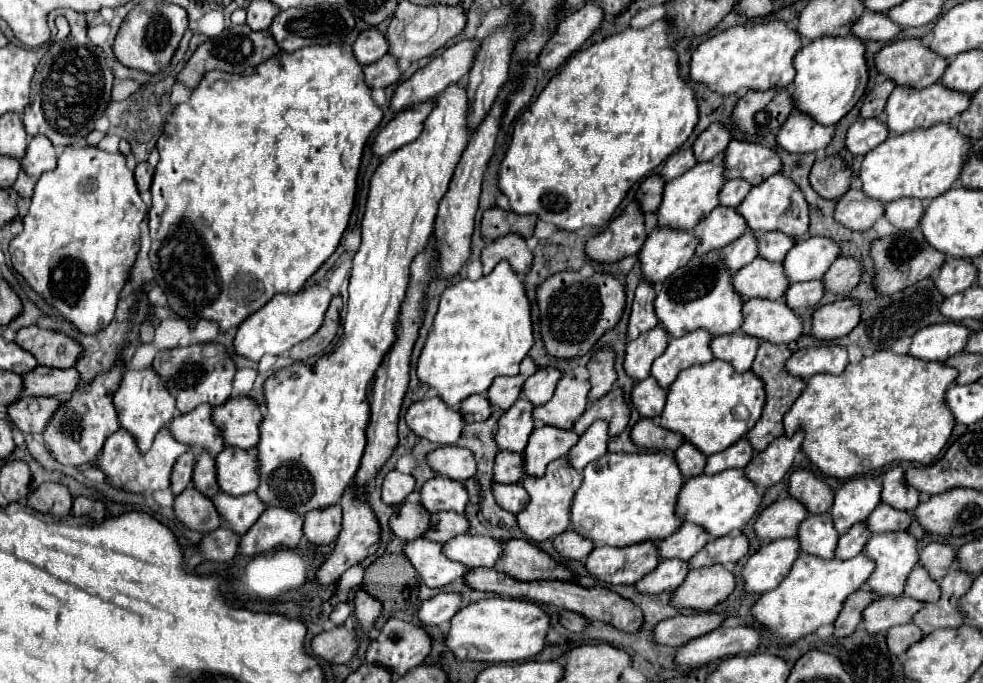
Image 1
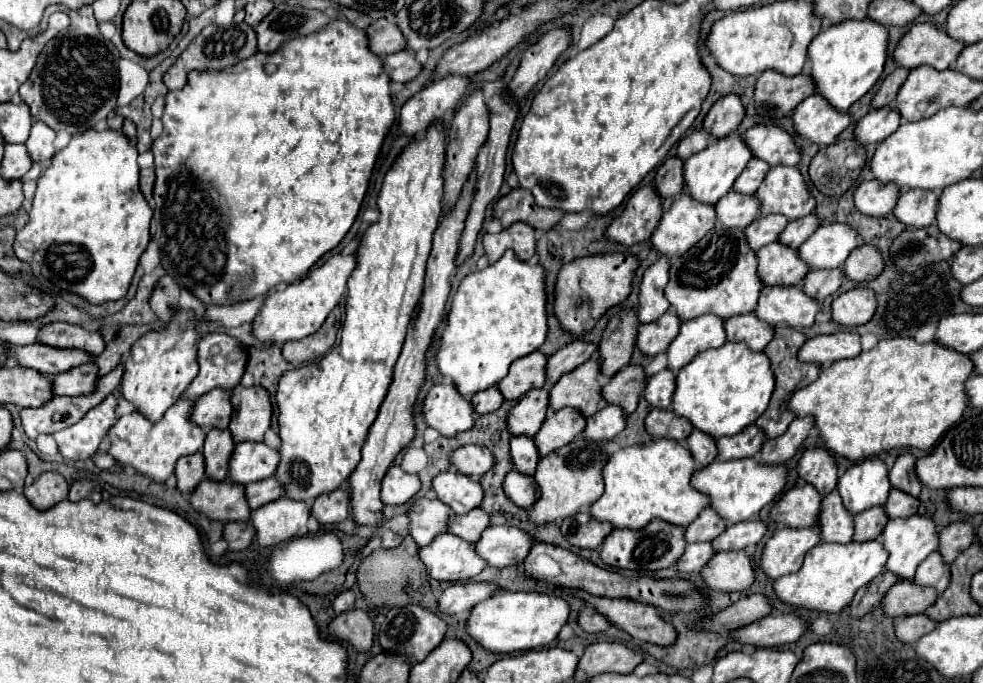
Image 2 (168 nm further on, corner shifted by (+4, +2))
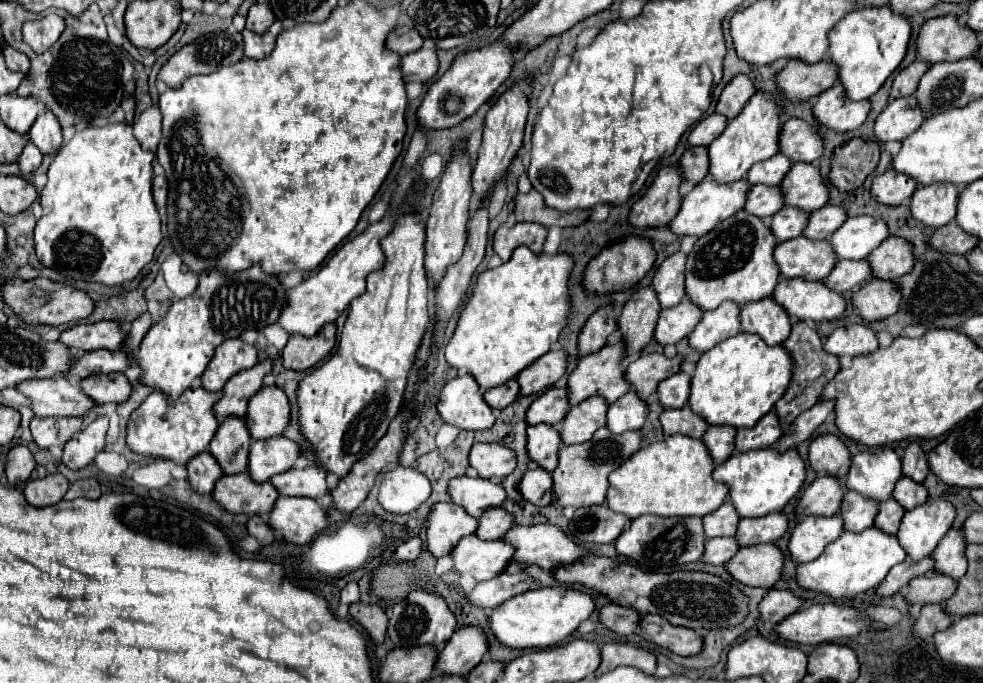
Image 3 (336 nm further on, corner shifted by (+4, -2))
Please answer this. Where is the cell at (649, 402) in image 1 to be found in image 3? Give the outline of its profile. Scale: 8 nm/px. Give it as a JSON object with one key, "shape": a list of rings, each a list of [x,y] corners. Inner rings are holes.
{"shape":[[[675,373],[671,377],[667,377],[663,383],[659,383],[657,387],[657,397],[659,403],[665,409],[679,409],[687,403],[689,397],[689,375],[687,373]]]}

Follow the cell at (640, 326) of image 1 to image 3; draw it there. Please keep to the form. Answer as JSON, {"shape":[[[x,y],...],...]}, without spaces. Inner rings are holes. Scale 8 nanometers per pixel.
{"shape":[[[673,253],[669,255],[655,271],[653,277],[653,289],[657,293],[661,309],[669,309],[681,303],[685,297],[683,291],[683,271],[685,271],[685,255],[683,253]]]}

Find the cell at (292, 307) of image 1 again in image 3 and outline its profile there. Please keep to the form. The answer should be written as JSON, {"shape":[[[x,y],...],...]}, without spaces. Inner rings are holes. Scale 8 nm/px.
{"shape":[[[373,223],[367,231],[357,235],[355,239],[341,245],[341,249],[321,267],[317,273],[307,277],[303,283],[287,291],[287,307],[279,315],[279,325],[289,335],[315,335],[325,323],[335,321],[341,311],[365,291],[365,279],[371,271],[381,269],[383,265],[383,251],[379,241],[391,231],[391,223]]]}

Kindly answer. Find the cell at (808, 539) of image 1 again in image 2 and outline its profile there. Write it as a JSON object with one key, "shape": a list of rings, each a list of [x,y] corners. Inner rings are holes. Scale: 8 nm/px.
{"shape":[[[837,489],[823,499],[817,525],[821,529],[823,541],[827,543],[847,543],[853,539],[853,531],[855,531],[853,513],[845,509]]]}

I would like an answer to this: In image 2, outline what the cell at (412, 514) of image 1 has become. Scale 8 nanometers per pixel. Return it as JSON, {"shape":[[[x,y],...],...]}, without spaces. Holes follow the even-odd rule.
{"shape":[[[415,499],[409,517],[411,517],[411,529],[409,533],[417,541],[419,547],[429,545],[437,535],[447,533],[447,519],[451,515],[451,507],[441,503],[439,499]]]}

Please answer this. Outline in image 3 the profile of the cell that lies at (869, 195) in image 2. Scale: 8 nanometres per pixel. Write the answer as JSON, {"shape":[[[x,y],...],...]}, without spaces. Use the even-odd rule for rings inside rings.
{"shape":[[[887,169],[883,175],[873,179],[871,197],[881,205],[897,207],[913,195],[915,187],[917,187],[917,183],[911,177],[895,173],[893,169]]]}

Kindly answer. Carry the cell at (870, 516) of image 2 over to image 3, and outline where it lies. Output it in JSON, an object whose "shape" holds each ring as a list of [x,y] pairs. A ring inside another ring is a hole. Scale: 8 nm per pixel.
{"shape":[[[887,499],[883,503],[879,503],[879,511],[875,515],[875,527],[889,533],[889,535],[895,535],[897,529],[899,529],[899,521],[903,517],[903,507],[899,507],[899,503],[895,499]]]}

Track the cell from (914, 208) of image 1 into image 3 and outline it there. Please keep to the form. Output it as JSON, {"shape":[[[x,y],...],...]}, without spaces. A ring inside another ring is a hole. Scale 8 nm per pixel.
{"shape":[[[933,183],[931,187],[919,187],[909,203],[915,221],[927,227],[943,227],[955,217],[957,187],[951,183]]]}

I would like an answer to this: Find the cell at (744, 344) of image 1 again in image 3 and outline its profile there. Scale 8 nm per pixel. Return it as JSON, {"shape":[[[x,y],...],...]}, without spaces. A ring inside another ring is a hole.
{"shape":[[[771,297],[761,303],[747,303],[741,309],[739,319],[743,333],[755,333],[767,345],[781,345],[791,331],[787,313]]]}

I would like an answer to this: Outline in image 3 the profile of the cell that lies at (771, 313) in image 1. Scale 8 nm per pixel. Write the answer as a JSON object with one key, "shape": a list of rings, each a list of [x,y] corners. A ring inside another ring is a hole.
{"shape":[[[779,277],[771,297],[787,311],[789,317],[799,321],[835,319],[845,311],[845,299],[827,289],[821,281]]]}

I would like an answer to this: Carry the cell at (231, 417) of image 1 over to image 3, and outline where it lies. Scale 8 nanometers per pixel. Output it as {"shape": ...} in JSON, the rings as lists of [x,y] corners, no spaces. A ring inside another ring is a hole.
{"shape":[[[261,387],[247,405],[245,415],[251,439],[269,439],[281,435],[289,423],[289,401],[279,387]]]}

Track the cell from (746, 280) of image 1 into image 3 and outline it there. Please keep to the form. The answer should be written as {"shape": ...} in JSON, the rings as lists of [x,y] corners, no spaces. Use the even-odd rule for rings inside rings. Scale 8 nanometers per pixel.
{"shape":[[[805,237],[777,243],[773,259],[779,265],[781,277],[801,277],[809,281],[823,281],[837,263],[837,257],[833,255],[827,241],[811,241]]]}

